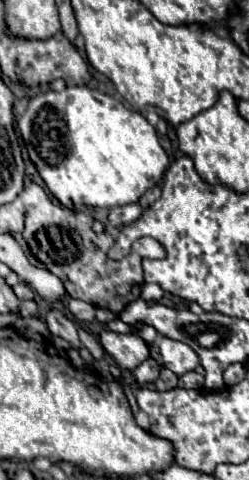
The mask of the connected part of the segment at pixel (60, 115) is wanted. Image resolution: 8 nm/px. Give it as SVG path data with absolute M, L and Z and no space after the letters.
M71 85L65 91L37 93L29 99L27 111L17 119L17 127L47 189L61 205L69 209L75 209L77 205L109 209L115 205L137 203L147 189L161 183L169 165L169 157L159 145L155 129L141 113L85 85Z

